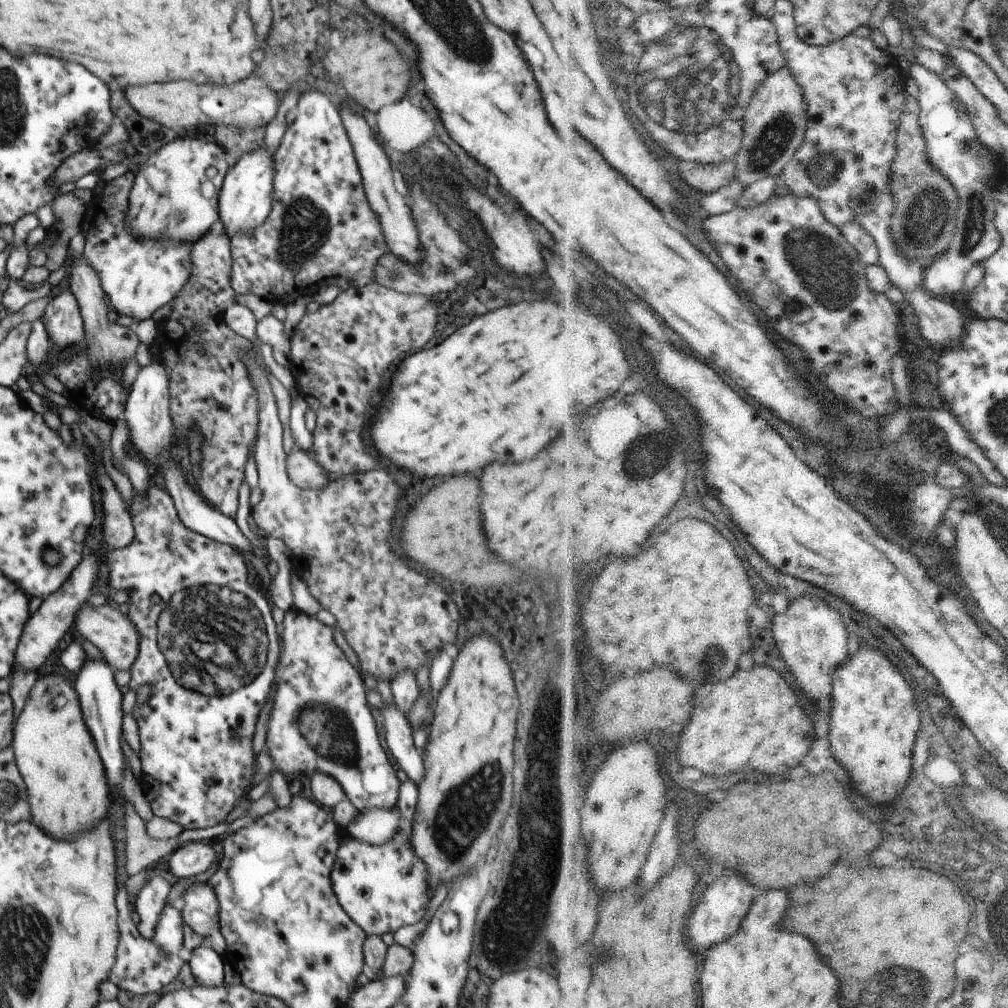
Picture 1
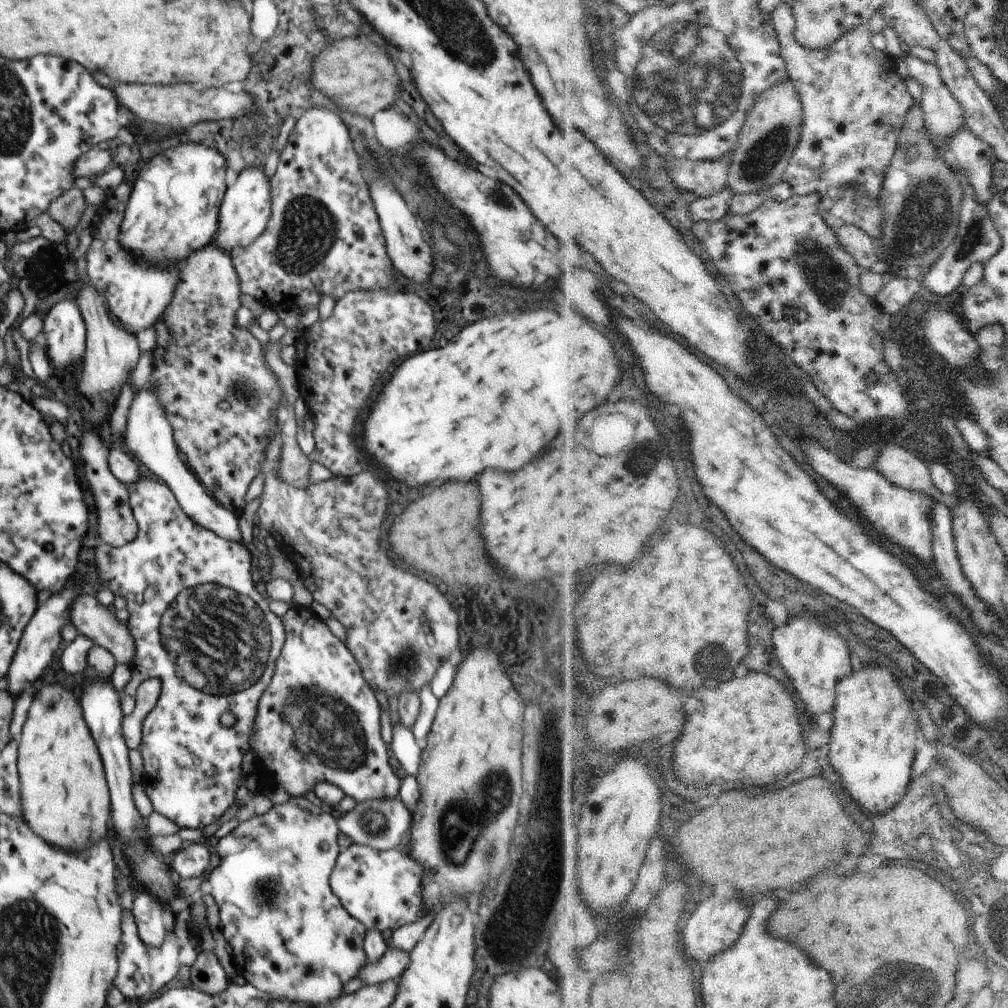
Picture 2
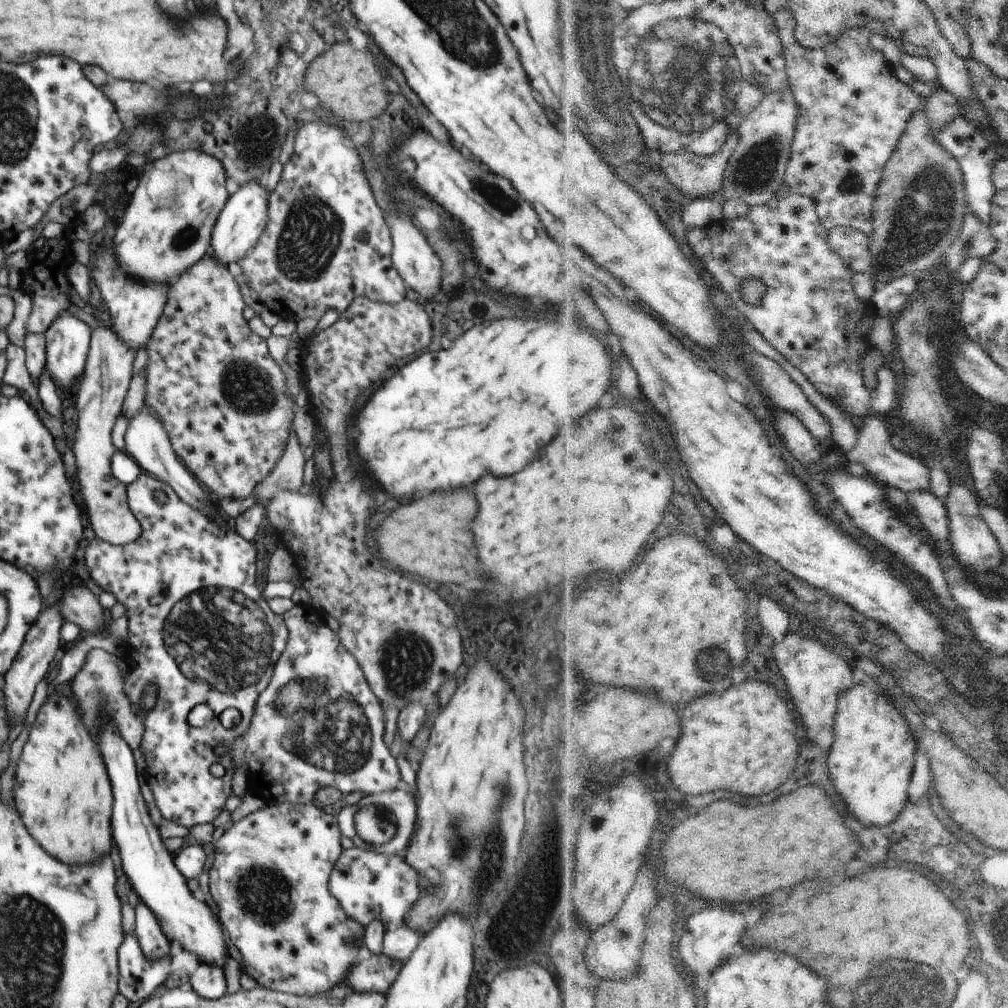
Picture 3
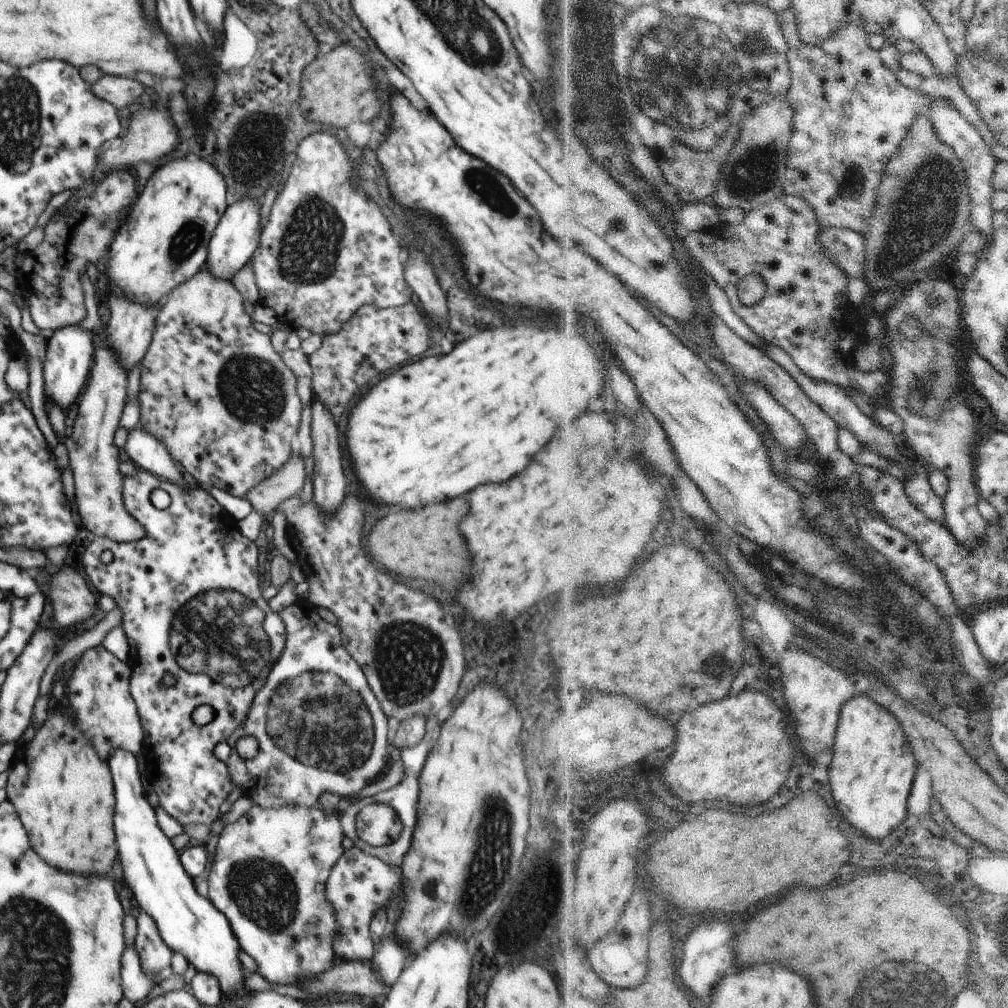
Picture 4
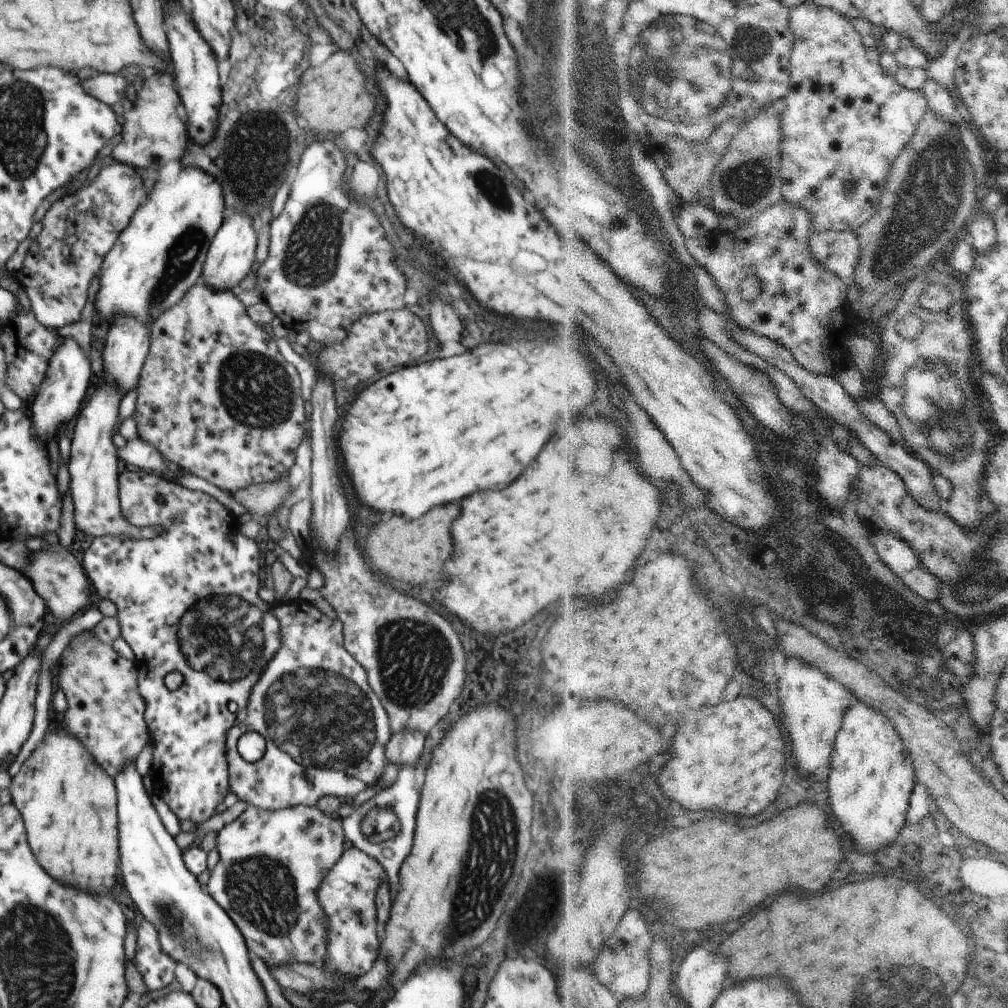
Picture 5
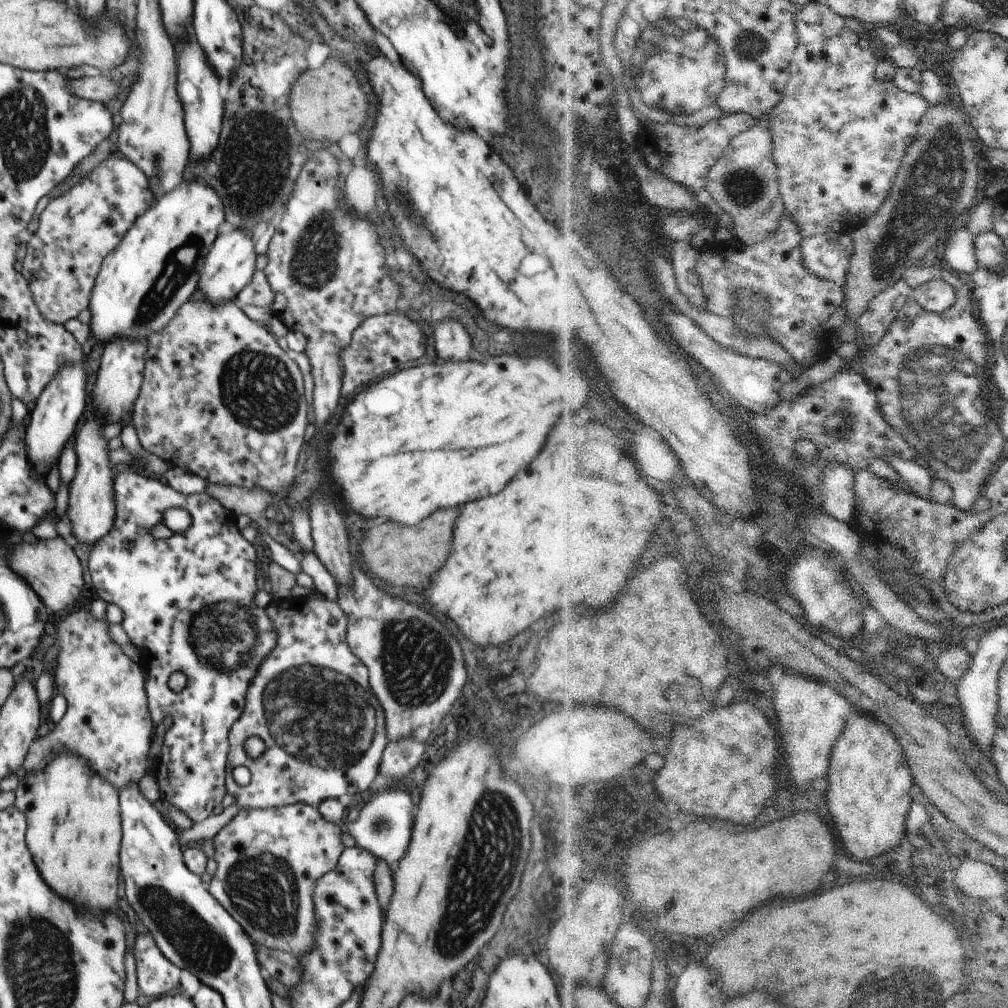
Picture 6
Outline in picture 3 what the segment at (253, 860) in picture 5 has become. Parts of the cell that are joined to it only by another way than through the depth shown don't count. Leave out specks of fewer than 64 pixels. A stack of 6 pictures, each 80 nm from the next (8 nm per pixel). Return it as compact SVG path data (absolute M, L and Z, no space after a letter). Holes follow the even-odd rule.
M312 801L307 805L292 803L266 805L264 808L260 808L260 810L245 816L242 820L228 824L219 840L213 841L214 862L212 862L212 867L209 868L210 896L212 896L216 906L218 906L217 915L225 928L228 942L234 949L238 949L241 952L243 962L246 962L245 965L242 965L243 972L253 976L260 986L274 989L275 991L296 994L301 997L316 997L316 994L328 992L333 986L343 984L347 972L350 971L350 967L357 960L362 948L360 940L364 934L365 927L346 916L340 903L330 894L328 888L329 876L343 851L340 840L342 840L341 830L335 811L324 809L315 801Z

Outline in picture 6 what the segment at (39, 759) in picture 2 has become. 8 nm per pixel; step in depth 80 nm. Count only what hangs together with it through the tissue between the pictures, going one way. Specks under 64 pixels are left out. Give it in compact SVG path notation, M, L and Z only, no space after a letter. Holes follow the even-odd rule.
M59 753L43 771L24 776L15 790L14 806L26 817L25 841L50 890L90 910L90 916L114 910L122 840L119 792L77 754Z

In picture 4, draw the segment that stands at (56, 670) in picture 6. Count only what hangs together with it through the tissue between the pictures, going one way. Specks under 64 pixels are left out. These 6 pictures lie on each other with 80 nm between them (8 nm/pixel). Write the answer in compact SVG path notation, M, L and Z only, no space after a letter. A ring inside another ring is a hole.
M102 645L86 650L73 662L74 668L65 684L68 704L74 712L76 728L90 740L98 756L107 762L114 748L124 748L134 755L143 751L145 736L134 698L130 694L132 671L129 664L118 660Z

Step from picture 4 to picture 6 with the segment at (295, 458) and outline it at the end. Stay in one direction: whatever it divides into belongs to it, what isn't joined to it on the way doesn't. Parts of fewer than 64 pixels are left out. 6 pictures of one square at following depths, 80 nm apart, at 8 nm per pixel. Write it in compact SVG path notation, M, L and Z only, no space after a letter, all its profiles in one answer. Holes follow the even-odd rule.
M214 483L208 484L205 492L217 500L219 505L232 511L236 516L241 513L261 513L274 501L275 497L261 488L228 487Z

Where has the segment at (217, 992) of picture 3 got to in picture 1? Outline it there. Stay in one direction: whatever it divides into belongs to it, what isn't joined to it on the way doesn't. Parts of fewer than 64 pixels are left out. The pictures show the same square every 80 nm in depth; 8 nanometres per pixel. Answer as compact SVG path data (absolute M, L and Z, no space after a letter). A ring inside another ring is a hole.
M197 947L189 959L191 972L201 987L221 987L224 982L224 959L212 947Z

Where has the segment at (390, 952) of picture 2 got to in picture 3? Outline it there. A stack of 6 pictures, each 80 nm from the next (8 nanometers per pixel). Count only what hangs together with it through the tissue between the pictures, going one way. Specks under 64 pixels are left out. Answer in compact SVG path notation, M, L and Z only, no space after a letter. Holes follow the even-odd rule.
M362 947L342 985L348 986L348 991L354 993L384 995L396 980L401 966L402 963L394 962L382 954L373 955Z

